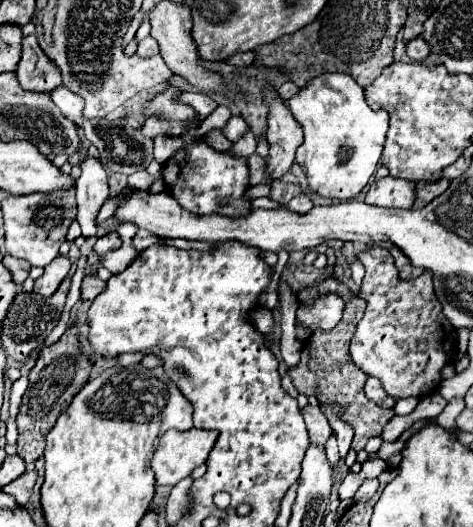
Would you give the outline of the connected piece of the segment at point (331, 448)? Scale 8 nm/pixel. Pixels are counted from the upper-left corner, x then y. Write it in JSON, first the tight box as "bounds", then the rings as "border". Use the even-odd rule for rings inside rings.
{"bounds":[326,432,340,468],"border":[[[332,432],[332,438],[328,438],[328,442],[326,442],[326,454],[328,454],[328,460],[332,462],[332,466],[336,468],[340,456],[338,456],[338,444],[336,444],[336,436],[334,436],[334,432]]]}

